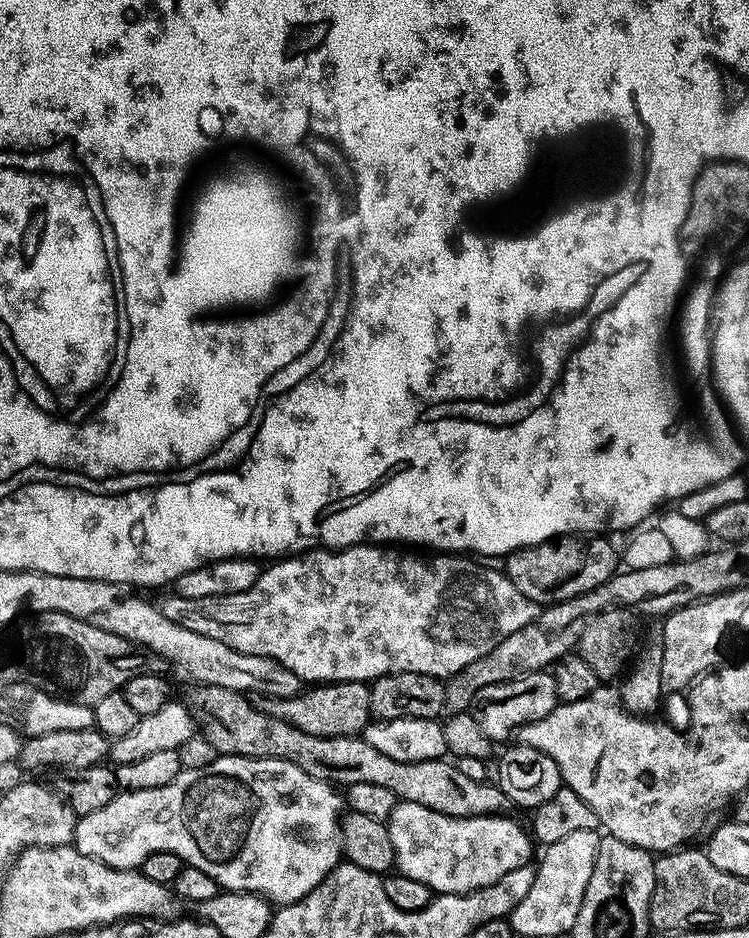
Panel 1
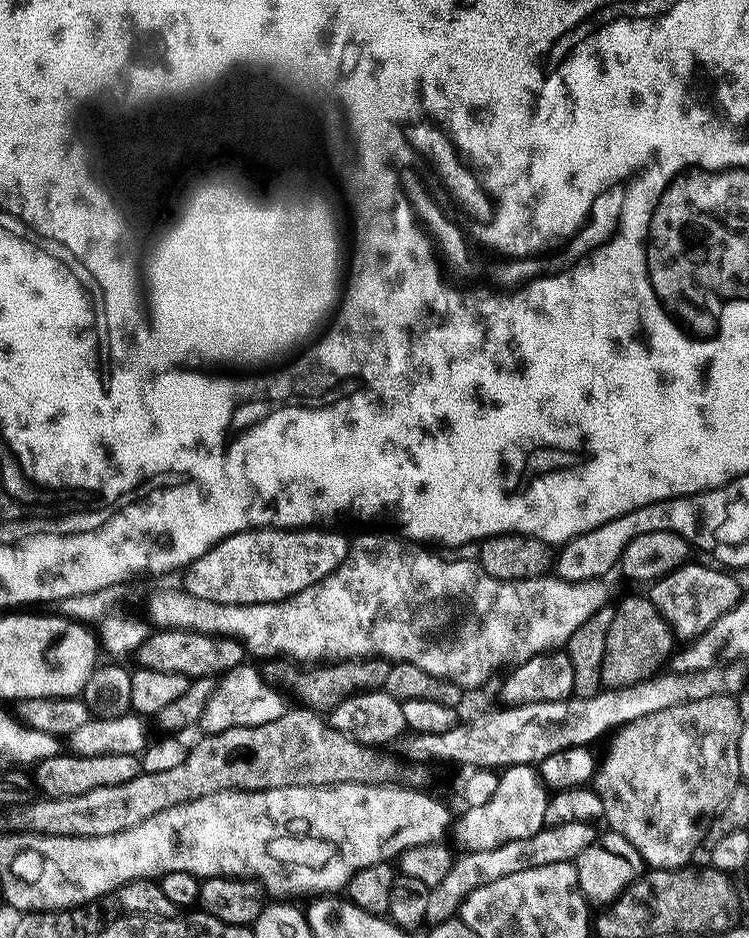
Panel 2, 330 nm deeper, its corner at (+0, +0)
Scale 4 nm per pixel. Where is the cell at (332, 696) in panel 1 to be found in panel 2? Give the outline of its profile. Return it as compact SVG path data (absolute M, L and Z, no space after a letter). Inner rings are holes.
M366 656L354 660L335 662L297 662L291 658L268 658L263 661L262 675L267 684L275 684L281 690L293 692L305 708L327 714L339 706L343 700L360 692L374 692L383 689L390 674L393 661L382 656Z

